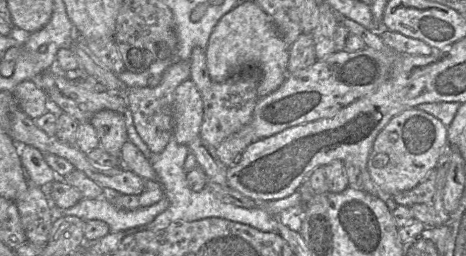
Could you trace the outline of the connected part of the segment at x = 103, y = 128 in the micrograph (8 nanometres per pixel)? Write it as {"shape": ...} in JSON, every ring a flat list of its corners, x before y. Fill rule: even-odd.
{"shape":[[104,109,95,113,90,122,97,131,99,147,112,155,119,154,123,145,129,141,125,113]]}

